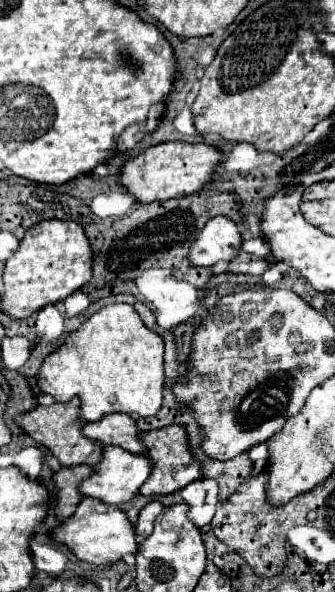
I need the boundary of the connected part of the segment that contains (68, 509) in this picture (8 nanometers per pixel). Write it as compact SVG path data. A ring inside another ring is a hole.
M89 465L63 467L53 477L55 477L55 483L57 483L55 515L59 519L69 519L81 503L83 495L79 493L79 485L89 477Z

